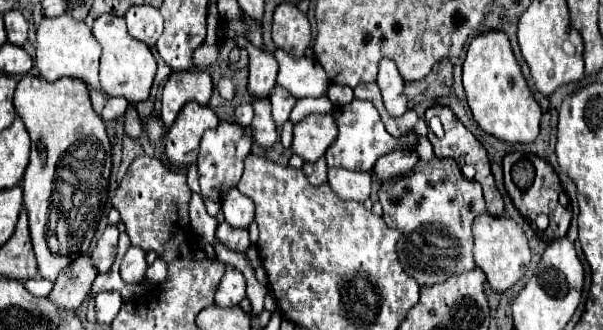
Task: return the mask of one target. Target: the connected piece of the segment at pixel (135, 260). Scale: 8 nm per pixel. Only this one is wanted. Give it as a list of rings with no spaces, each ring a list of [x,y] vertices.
[[[129,247],[129,251],[125,253],[123,261],[121,261],[121,279],[127,285],[139,285],[143,283],[145,275],[147,275],[147,261],[145,261],[145,251],[137,249],[137,247]]]

